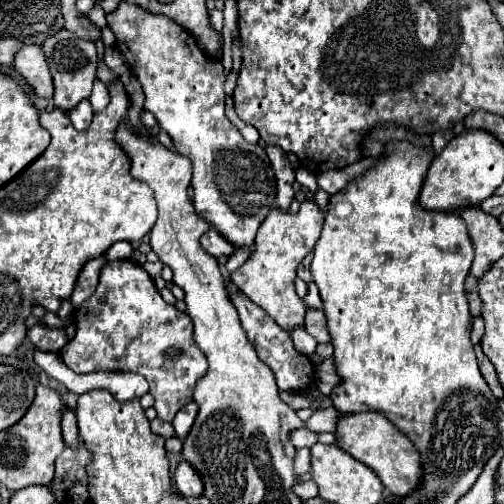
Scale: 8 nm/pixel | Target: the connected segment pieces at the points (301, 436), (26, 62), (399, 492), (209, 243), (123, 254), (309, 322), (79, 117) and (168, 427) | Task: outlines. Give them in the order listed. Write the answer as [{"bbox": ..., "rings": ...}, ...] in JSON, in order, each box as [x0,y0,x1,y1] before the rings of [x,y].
[{"bbox":[290,428,318,448],"rings":[[[298,428],[292,436],[290,436],[290,442],[296,446],[296,448],[312,448],[316,442],[318,442],[318,434],[308,430],[308,428]]]},{"bbox":[14,44,52,100],"rings":[[[32,44],[28,48],[20,48],[20,52],[14,58],[14,70],[28,80],[28,84],[36,90],[36,96],[46,100],[52,98],[52,74],[48,70],[40,46]]]},{"bbox":[336,412,422,498],"rings":[[[380,412],[342,416],[342,420],[338,422],[336,436],[342,450],[352,454],[368,468],[372,468],[380,476],[388,492],[404,498],[410,496],[420,486],[422,468],[420,468],[420,454],[416,452],[416,446],[412,444],[412,440],[408,440],[408,436],[404,436],[398,428],[394,428],[394,424],[388,418],[384,418]]]},{"bbox":[200,228,234,256],"rings":[[[210,228],[202,238],[200,238],[200,244],[202,244],[202,248],[208,252],[208,254],[212,254],[212,256],[222,256],[222,254],[226,254],[226,256],[230,256],[230,254],[234,254],[234,246],[228,242],[228,240],[224,240],[222,236],[220,236],[220,232],[216,232],[214,228]]]},{"bbox":[106,242,134,262],"rings":[[[116,242],[108,248],[106,252],[106,262],[112,262],[112,260],[122,260],[122,258],[130,258],[130,254],[134,252],[132,244],[130,242]]]},{"bbox":[304,310,330,344],"rings":[[[308,310],[306,312],[306,322],[304,328],[308,330],[308,334],[312,334],[316,338],[316,342],[328,344],[330,336],[328,336],[328,328],[326,328],[326,316],[318,310]]]},{"bbox":[68,100,94,130],"rings":[[[82,100],[72,112],[68,112],[68,116],[70,116],[70,120],[72,120],[76,130],[86,130],[90,126],[90,122],[92,122],[94,110],[92,110],[88,100]]]},{"bbox":[150,418,176,440],"rings":[[[156,418],[156,420],[152,420],[150,424],[152,424],[152,432],[154,432],[154,434],[158,434],[158,436],[164,436],[166,440],[176,436],[176,434],[174,434],[174,428],[172,428],[172,424],[170,424],[170,422],[164,422],[164,420]]]}]

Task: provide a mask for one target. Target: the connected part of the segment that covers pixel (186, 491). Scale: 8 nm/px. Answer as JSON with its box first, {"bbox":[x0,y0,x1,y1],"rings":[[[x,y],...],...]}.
{"bbox":[172,460,202,498],"rings":[[[182,460],[180,466],[176,468],[172,488],[174,488],[174,494],[178,494],[182,498],[190,498],[190,496],[200,496],[202,494],[202,480],[200,480],[196,470],[186,460]]]}

